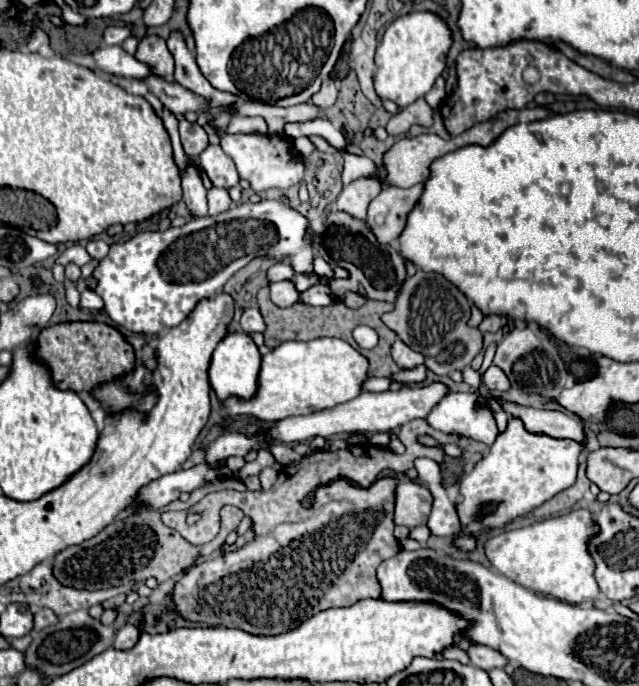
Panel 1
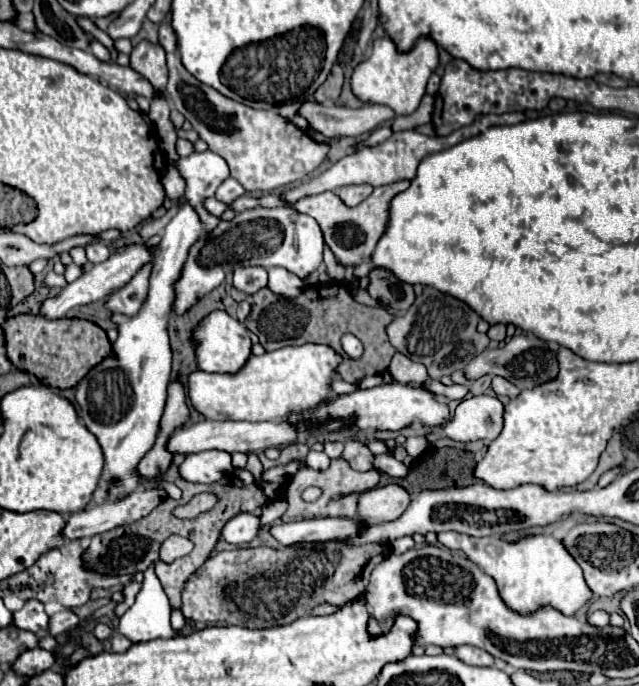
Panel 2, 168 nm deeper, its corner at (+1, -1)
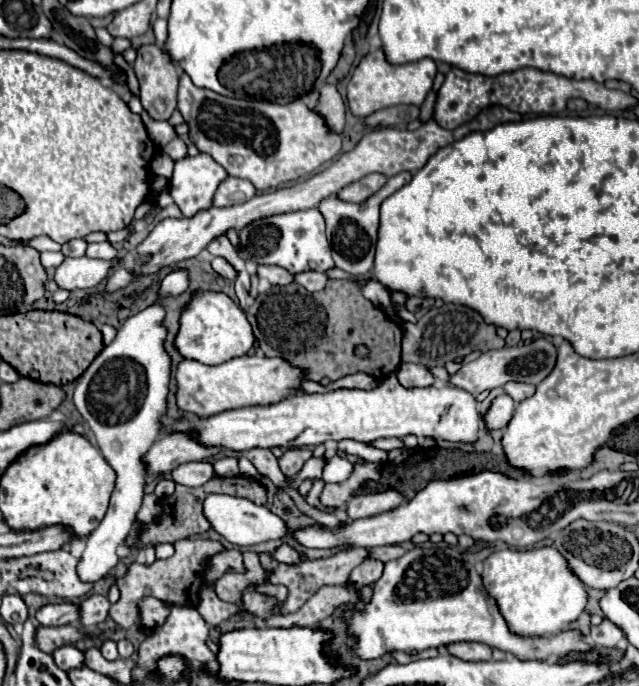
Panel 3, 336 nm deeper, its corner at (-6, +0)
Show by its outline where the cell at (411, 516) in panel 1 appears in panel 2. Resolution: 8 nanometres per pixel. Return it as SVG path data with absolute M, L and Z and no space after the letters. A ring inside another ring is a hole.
M401 485L375 487L359 495L359 515L371 523L395 521L409 507L411 497Z

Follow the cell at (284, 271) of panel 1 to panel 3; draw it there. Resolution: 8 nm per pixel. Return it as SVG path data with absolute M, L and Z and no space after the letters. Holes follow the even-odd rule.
M214 258L214 260L212 260L212 270L218 272L220 276L228 278L228 280L234 280L234 278L236 278L236 270L234 270L224 258Z

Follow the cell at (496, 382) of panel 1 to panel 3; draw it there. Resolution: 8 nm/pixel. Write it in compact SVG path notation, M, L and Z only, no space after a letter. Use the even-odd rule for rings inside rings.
M508 382L504 386L506 394L510 394L514 398L514 402L522 402L526 398L530 398L534 392L536 392L536 386L534 384L520 384L520 382Z

